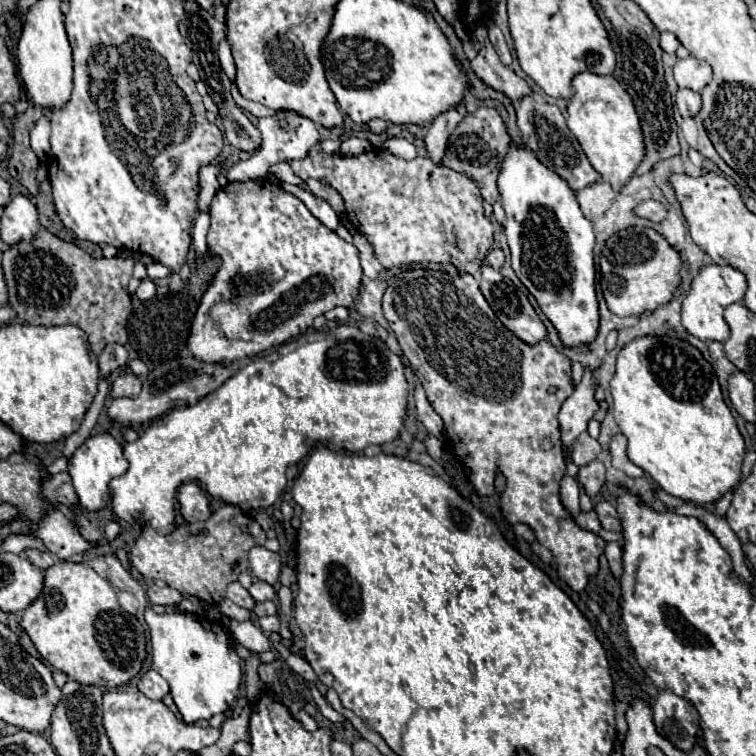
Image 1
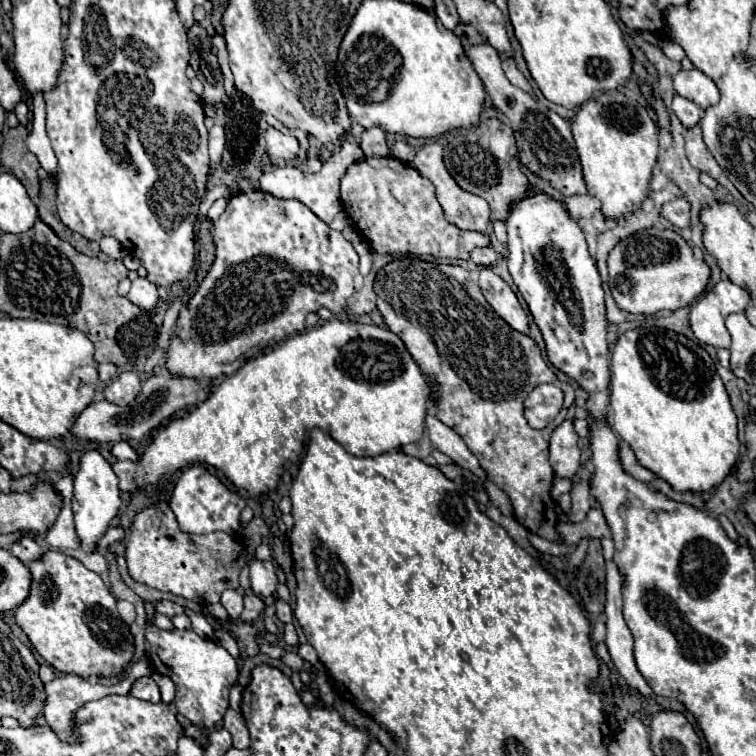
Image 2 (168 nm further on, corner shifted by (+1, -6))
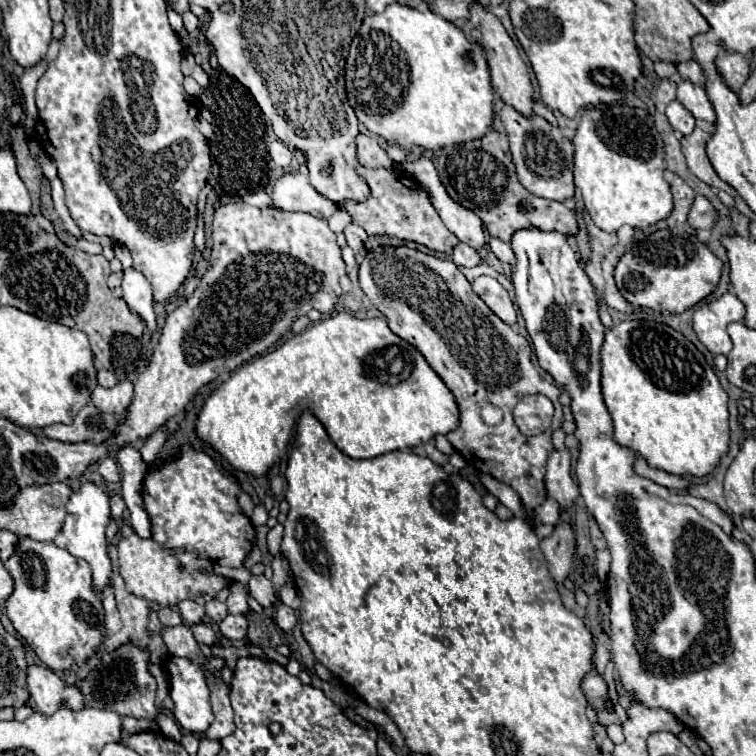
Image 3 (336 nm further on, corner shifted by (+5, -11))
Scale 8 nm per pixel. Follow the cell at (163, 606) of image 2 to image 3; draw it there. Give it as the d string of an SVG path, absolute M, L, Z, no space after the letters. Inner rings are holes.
M162 607L162 609L158 611L158 619L160 619L160 623L162 623L164 627L182 625L182 619L180 619L178 611L176 611L176 609L172 609L172 607Z

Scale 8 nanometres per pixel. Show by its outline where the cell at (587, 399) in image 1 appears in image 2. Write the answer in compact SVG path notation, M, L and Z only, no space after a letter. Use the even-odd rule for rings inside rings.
M564 420L550 438L550 466L556 478L574 478L580 466L580 448L576 446L578 434L572 420Z

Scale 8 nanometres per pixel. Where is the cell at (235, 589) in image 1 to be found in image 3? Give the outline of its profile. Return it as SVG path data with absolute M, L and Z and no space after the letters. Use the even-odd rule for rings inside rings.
M218 599L208 601L204 607L206 607L206 615L208 615L210 619L214 619L216 623L220 623L220 621L228 615L228 607L226 607L226 603L222 603L222 601L218 601Z

